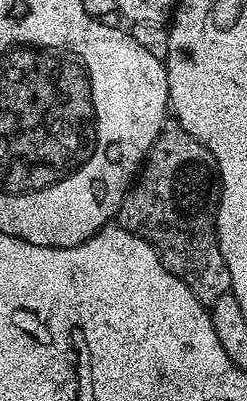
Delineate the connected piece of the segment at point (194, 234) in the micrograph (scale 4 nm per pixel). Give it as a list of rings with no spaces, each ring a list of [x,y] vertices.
[[[180,126],[166,127],[153,144],[153,149],[145,157],[145,163],[136,177],[135,183],[126,192],[121,207],[117,210],[116,223],[131,234],[142,236],[159,254],[163,266],[175,278],[179,278],[199,298],[210,306],[225,292],[230,291],[231,274],[217,241],[217,203],[221,197],[221,185],[217,174],[217,161],[211,150],[199,142]]]

